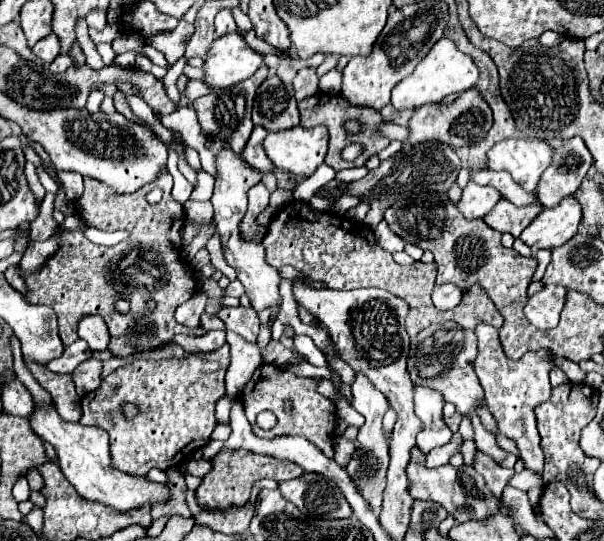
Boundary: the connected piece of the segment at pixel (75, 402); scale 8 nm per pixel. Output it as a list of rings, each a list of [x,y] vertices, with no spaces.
[[[29,362],[26,364],[37,383],[51,395],[53,405],[57,407],[59,415],[67,422],[77,423],[81,419],[81,397],[75,393],[75,385],[71,375],[57,375],[51,373],[45,365]]]

